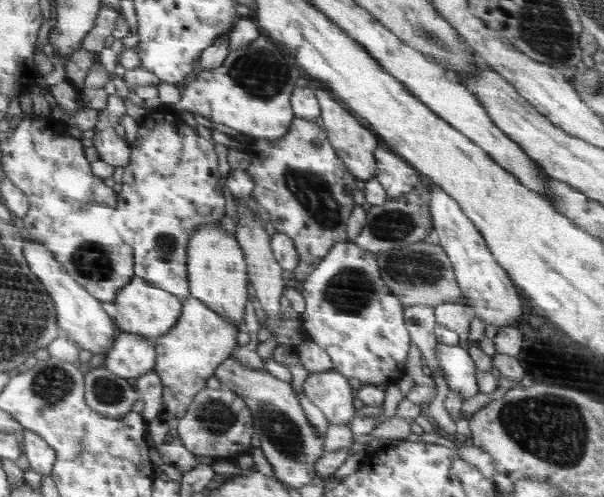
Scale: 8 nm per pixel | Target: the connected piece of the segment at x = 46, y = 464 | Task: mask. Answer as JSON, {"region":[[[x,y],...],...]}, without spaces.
{"region":[[[27,430],[25,434],[23,448],[31,468],[41,475],[53,475],[58,460],[57,450],[36,431]]]}

